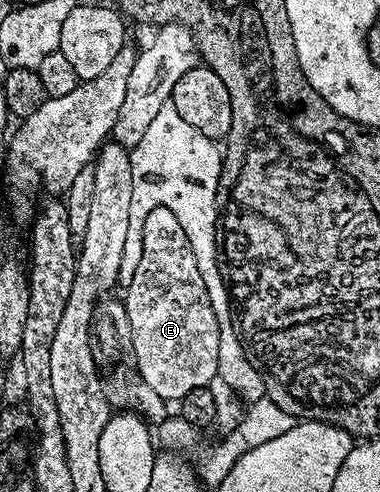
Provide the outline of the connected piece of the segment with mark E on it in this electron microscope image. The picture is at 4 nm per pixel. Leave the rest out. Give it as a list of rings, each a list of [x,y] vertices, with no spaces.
[[[155,206],[146,215],[142,227],[141,260],[138,261],[137,268],[130,272],[128,279],[130,279],[130,281],[126,293],[123,293],[123,300],[126,305],[126,316],[129,317],[130,332],[133,335],[133,341],[131,342],[132,356],[136,368],[140,371],[140,374],[143,375],[145,381],[152,386],[154,392],[159,394],[159,396],[168,403],[180,402],[180,400],[187,395],[187,393],[190,393],[192,389],[210,386],[212,380],[214,380],[220,372],[221,366],[219,367],[219,365],[223,359],[222,343],[220,341],[221,317],[216,304],[214,307],[211,301],[211,297],[213,298],[212,290],[205,285],[204,278],[201,277],[201,271],[197,266],[195,247],[192,245],[192,242],[189,241],[183,223],[178,221],[177,215],[171,207]]]

